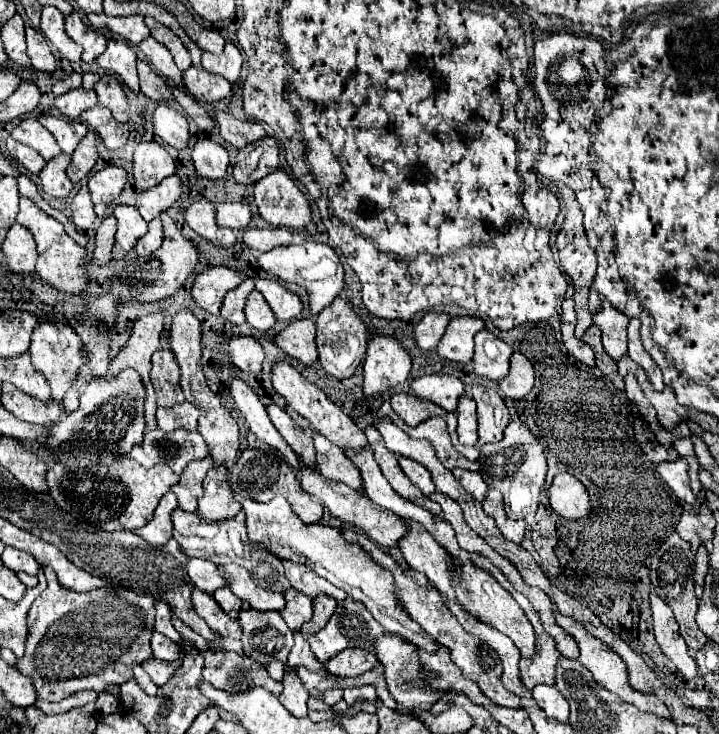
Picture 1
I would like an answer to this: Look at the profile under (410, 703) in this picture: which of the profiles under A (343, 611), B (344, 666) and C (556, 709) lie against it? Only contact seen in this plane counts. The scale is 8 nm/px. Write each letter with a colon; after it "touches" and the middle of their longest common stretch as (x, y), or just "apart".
A: touches (376, 638)
B: touches (377, 658)
C: apart

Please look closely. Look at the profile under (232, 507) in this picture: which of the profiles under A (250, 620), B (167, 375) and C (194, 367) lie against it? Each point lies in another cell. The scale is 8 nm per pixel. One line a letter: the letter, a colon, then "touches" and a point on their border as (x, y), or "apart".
A: apart
B: apart
C: touches (224, 468)

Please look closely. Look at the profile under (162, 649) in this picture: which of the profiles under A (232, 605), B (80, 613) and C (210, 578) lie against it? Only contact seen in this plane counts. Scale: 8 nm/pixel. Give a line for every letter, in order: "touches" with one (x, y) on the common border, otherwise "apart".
A: apart
B: touches (150, 644)
C: apart

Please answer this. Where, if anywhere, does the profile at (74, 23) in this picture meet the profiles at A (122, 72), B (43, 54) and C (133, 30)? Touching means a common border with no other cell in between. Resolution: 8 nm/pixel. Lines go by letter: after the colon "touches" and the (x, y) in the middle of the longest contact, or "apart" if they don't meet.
A: touches (103, 51)
B: apart
C: touches (91, 26)

